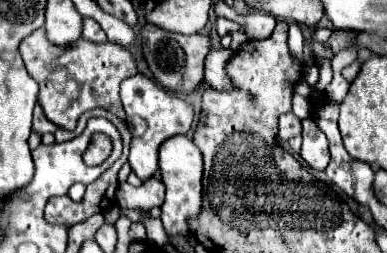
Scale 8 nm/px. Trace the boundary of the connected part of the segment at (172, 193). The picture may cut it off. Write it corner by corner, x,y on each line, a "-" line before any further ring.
173,136
171,140
165,140
159,148
159,170
163,176
163,184
167,186
167,196
161,206
161,222
169,236
173,234
187,236
189,232
187,218
197,216
201,210
203,156
189,136

